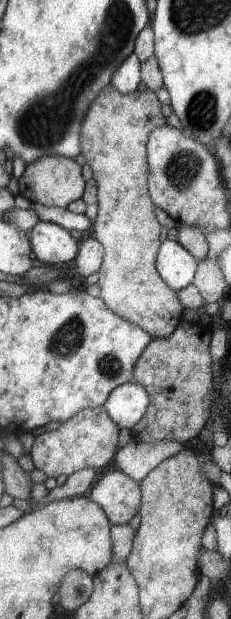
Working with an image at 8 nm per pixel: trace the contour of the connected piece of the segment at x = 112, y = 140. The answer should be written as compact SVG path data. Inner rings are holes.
M107 85L90 105L81 129L82 154L92 168L92 178L98 185L98 214L92 223L91 234L104 247L104 260L98 269L98 284L102 289L100 297L116 314L119 314L119 317L126 318L127 321L147 330L153 339L169 337L182 323L182 313L185 311L178 292L171 289L158 272L161 225L155 219L156 205L149 199L150 191L147 191L149 154L145 149L145 143L149 143L150 133L163 123L167 121L161 113L161 103L154 91L146 88L144 91L135 90L124 94L113 85Z

